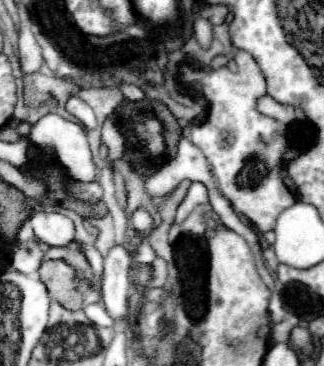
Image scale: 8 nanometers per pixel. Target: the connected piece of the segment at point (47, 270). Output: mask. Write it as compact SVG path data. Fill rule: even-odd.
M46 260L40 266L40 280L44 280L52 300L68 310L80 310L84 294L78 290L76 270L64 260Z

